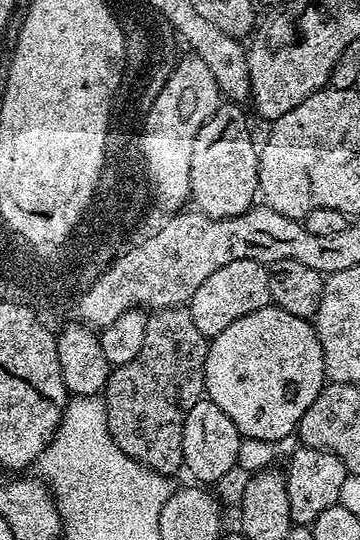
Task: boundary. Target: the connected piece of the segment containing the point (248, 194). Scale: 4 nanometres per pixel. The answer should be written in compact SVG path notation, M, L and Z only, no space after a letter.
M223 102L212 114L193 142L193 162L189 166L190 199L203 215L220 220L233 218L253 207L259 191L259 148L251 137L247 116L235 102Z

